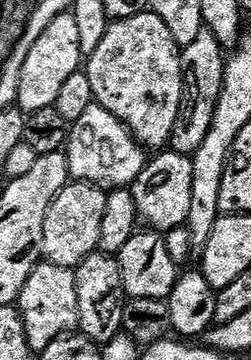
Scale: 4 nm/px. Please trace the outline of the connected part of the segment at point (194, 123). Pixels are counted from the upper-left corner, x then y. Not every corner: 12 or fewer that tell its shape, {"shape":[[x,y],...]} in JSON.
{"shape":[[205,28],[183,47],[184,104],[170,143],[202,148],[224,83],[226,51]]}

